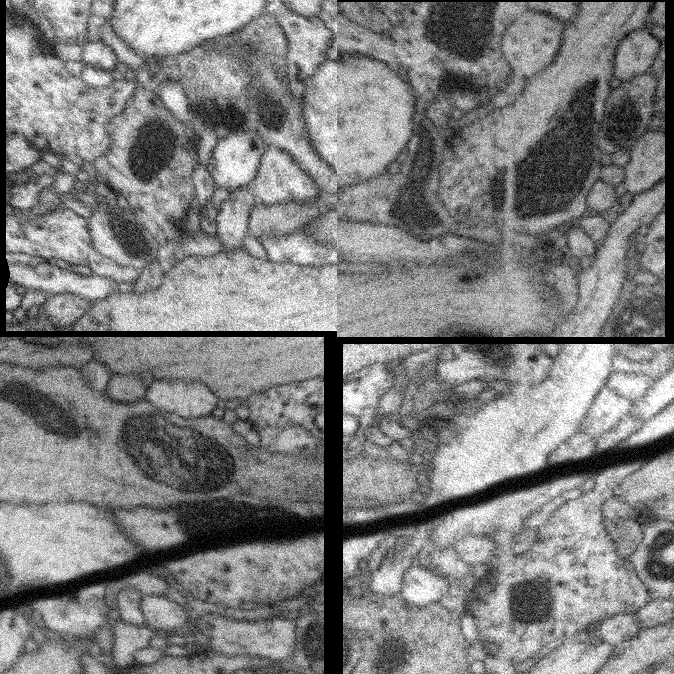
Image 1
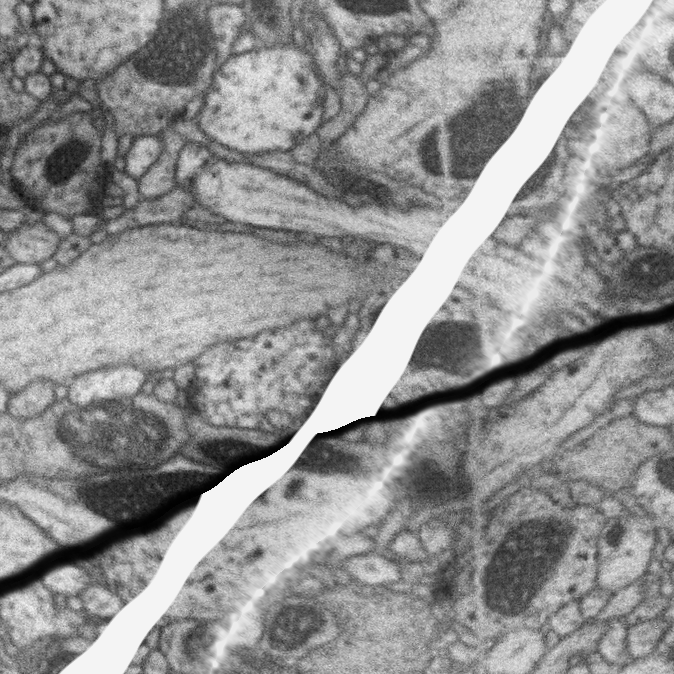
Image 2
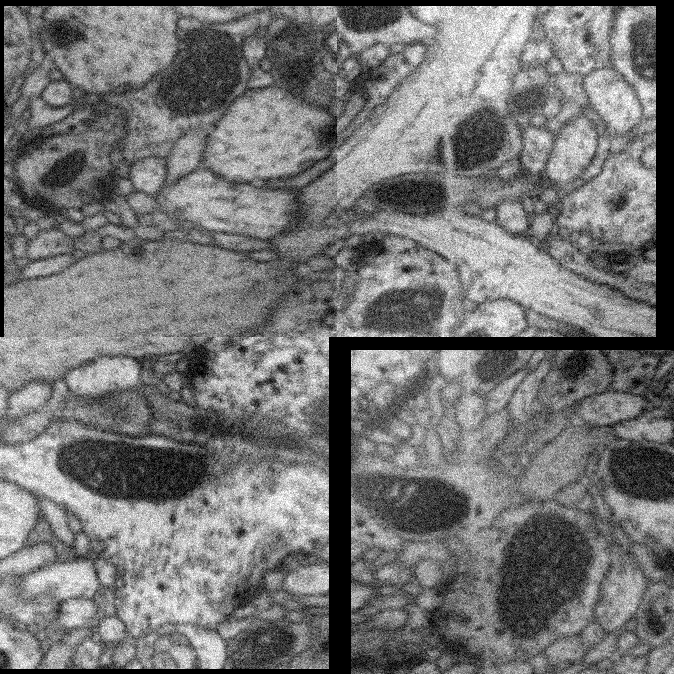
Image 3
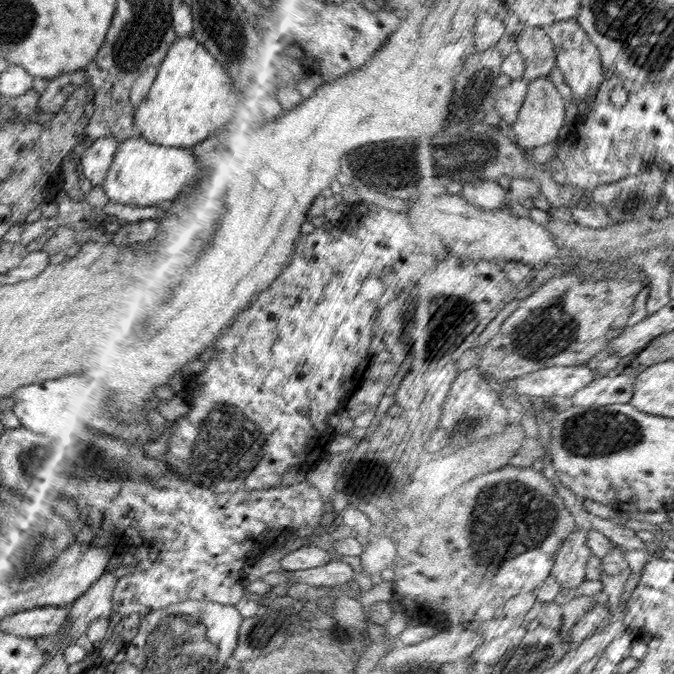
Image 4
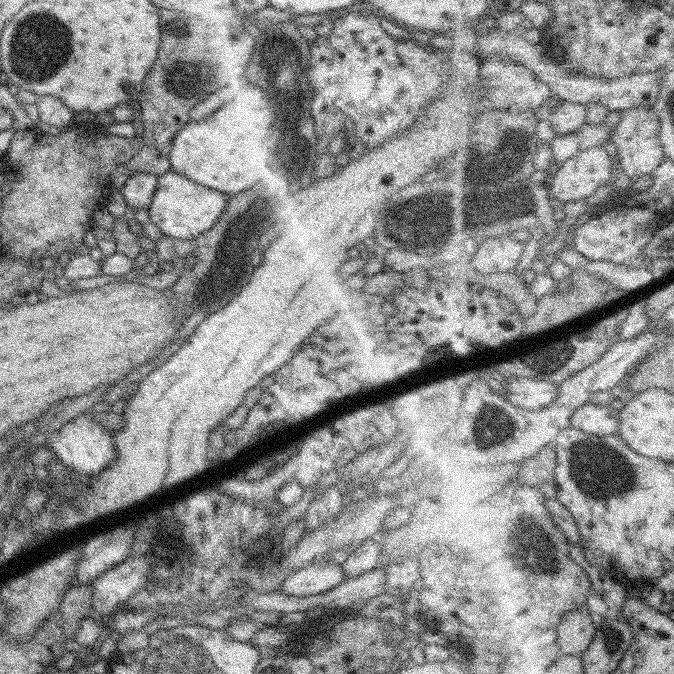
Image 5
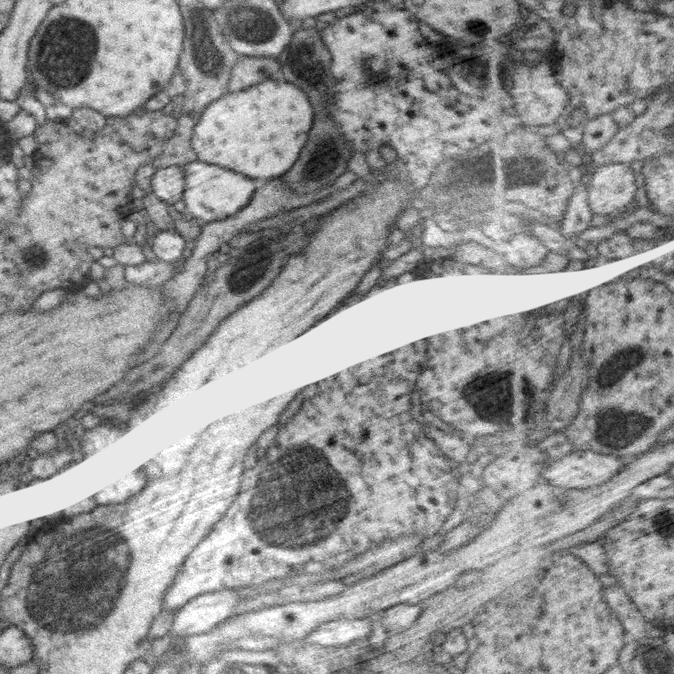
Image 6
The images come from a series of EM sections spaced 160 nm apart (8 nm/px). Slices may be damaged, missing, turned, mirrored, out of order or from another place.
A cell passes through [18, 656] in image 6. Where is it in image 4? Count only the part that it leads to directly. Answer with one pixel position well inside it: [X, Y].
[70, 577]

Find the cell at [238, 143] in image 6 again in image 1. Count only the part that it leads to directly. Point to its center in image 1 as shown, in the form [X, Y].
[344, 125]

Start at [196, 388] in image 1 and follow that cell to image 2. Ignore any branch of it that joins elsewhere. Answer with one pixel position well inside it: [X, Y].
[103, 388]

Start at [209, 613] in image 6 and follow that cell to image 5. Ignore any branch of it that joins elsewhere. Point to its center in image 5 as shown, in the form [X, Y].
[108, 593]

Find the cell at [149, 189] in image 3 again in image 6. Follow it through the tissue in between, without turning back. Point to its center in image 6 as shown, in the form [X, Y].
[168, 185]

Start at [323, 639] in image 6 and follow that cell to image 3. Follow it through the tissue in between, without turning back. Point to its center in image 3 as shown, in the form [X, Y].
[317, 580]

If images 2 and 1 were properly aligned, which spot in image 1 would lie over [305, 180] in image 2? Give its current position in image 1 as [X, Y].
[380, 218]

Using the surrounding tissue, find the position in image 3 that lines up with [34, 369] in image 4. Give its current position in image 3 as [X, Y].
[75, 358]

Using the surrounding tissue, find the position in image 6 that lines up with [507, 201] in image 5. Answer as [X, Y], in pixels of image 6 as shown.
[546, 204]

